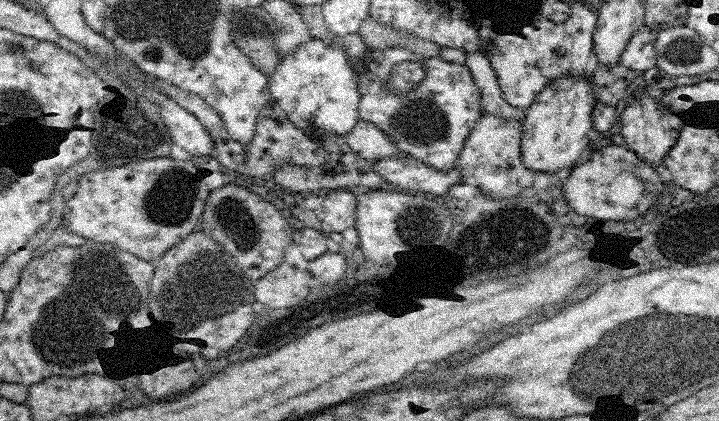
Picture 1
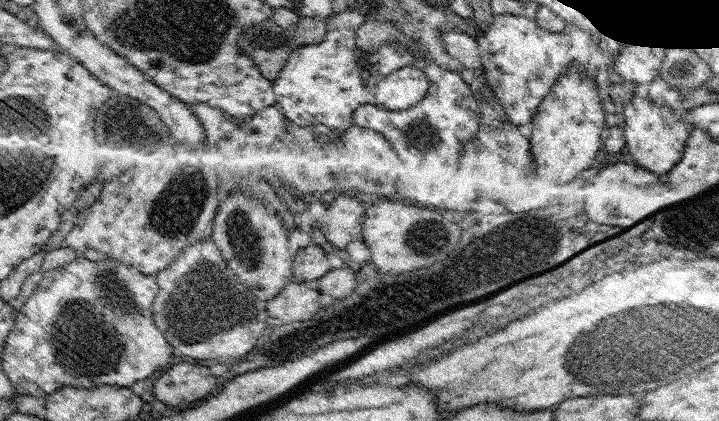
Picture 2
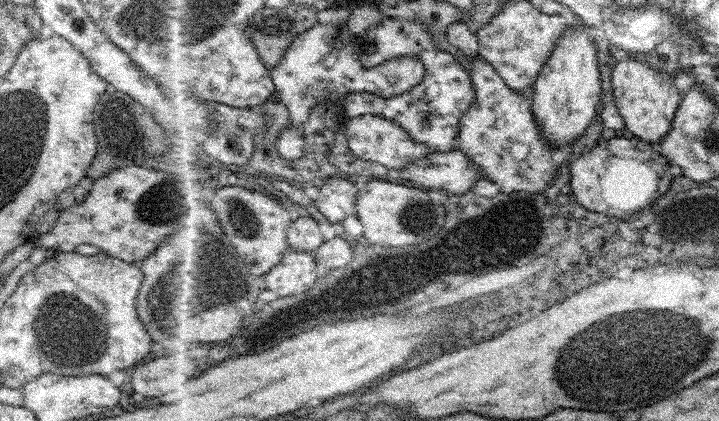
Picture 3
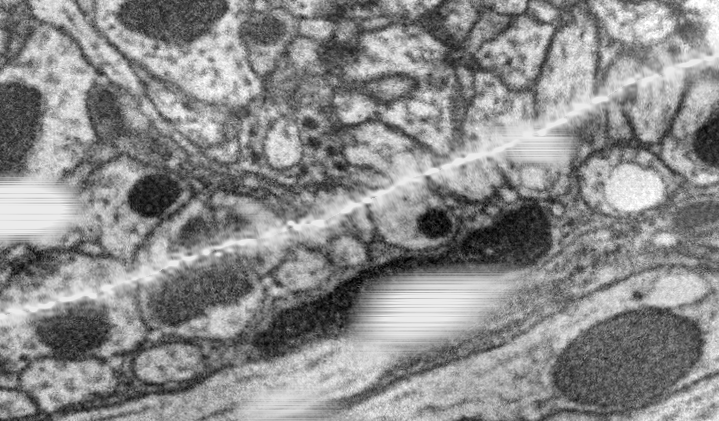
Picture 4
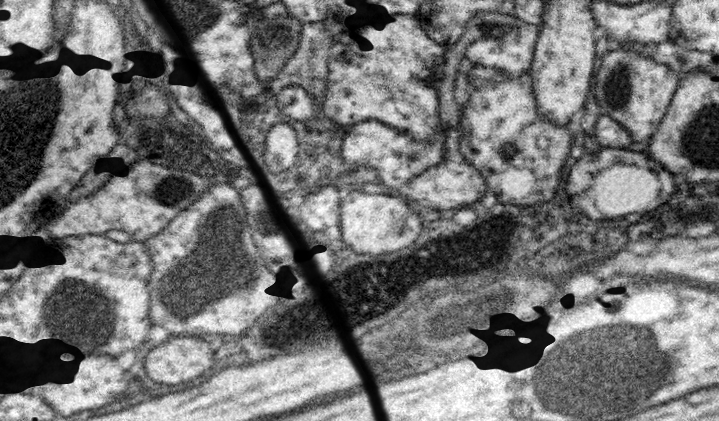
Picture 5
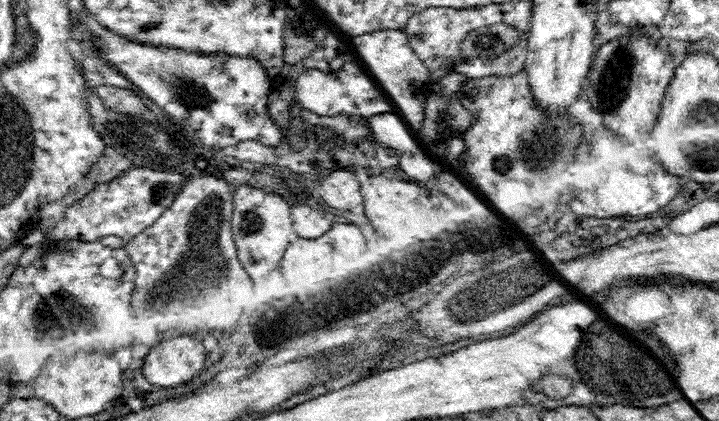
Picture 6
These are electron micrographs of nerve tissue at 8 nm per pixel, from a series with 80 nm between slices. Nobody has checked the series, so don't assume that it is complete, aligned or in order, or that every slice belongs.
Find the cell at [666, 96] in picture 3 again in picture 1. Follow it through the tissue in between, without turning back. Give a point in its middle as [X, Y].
[649, 129]

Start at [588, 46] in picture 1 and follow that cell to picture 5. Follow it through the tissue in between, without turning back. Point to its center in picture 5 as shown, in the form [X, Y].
[514, 52]

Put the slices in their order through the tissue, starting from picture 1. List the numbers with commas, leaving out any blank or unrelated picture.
1, 2, 3, 4, 5, 6

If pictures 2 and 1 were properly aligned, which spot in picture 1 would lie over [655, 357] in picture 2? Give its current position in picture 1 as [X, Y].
[650, 378]

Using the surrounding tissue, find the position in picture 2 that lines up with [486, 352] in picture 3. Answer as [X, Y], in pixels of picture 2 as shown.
[491, 346]

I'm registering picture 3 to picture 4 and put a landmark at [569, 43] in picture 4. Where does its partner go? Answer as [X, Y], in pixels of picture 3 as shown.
[570, 36]

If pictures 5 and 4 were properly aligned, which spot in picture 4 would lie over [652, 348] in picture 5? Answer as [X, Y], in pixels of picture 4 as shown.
[671, 335]

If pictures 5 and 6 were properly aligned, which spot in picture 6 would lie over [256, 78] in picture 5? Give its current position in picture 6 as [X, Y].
[280, 63]

